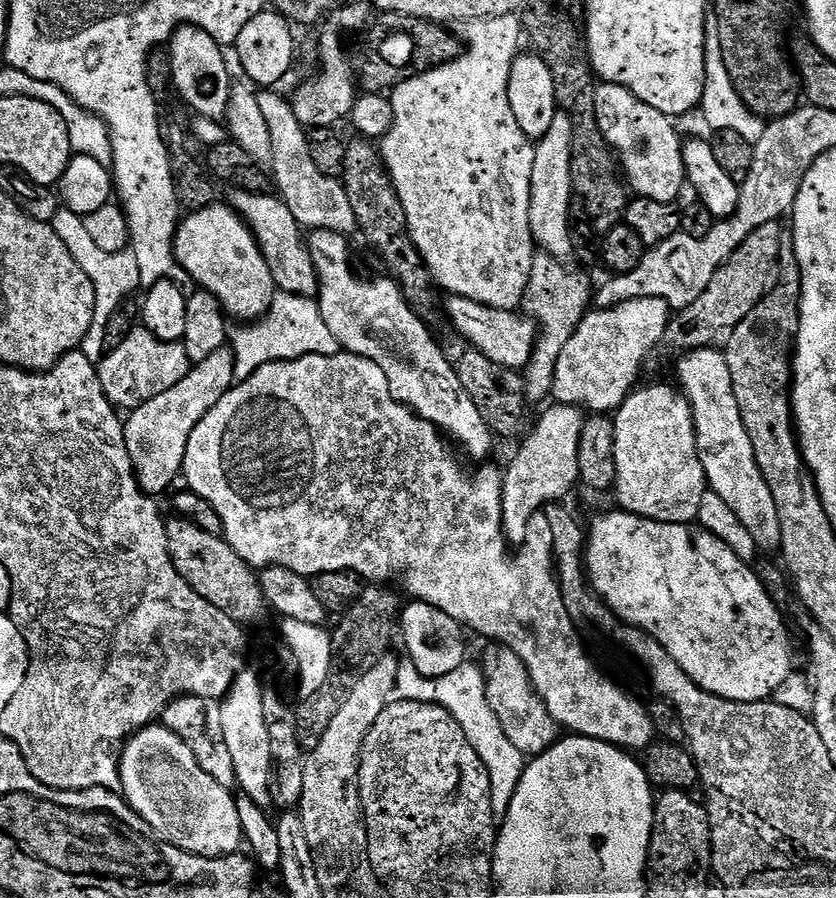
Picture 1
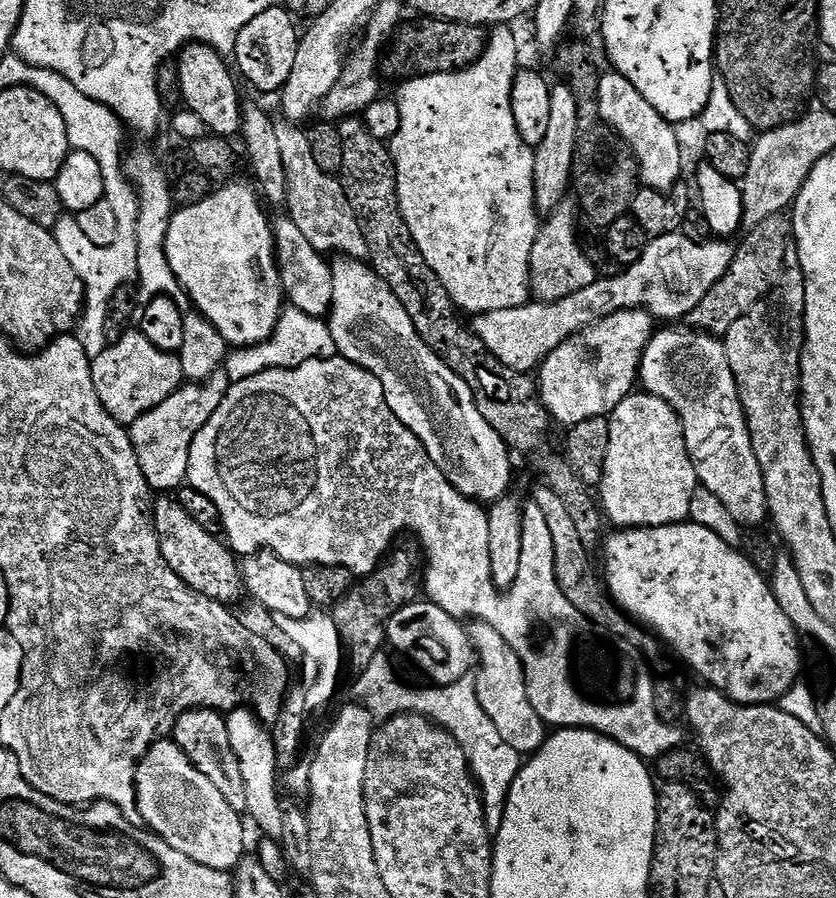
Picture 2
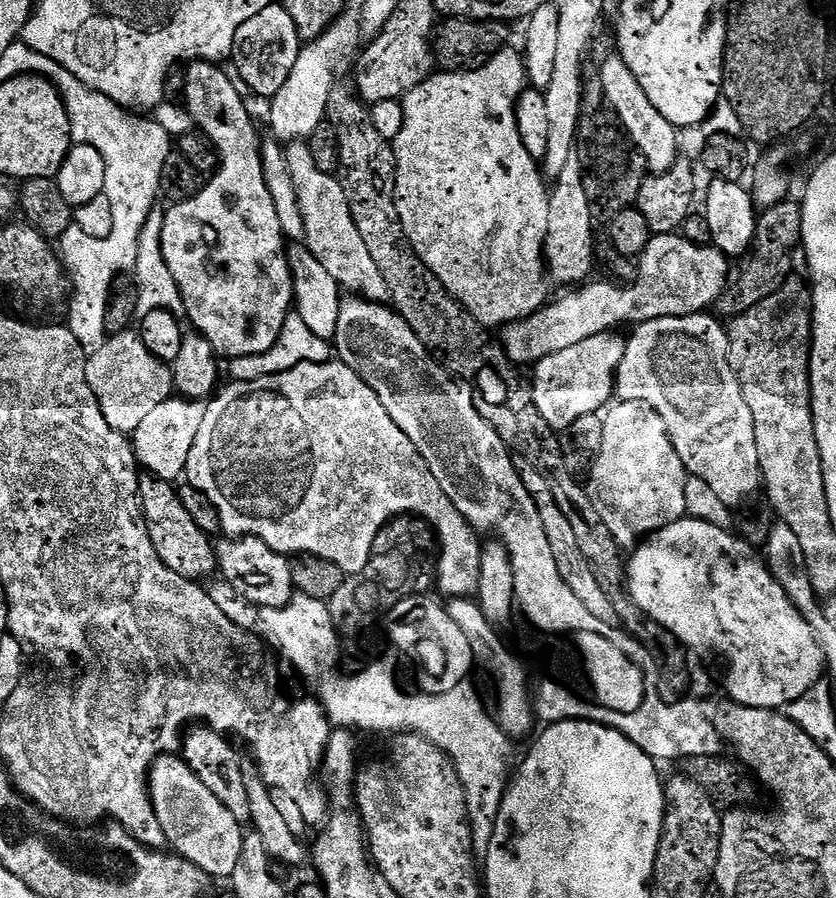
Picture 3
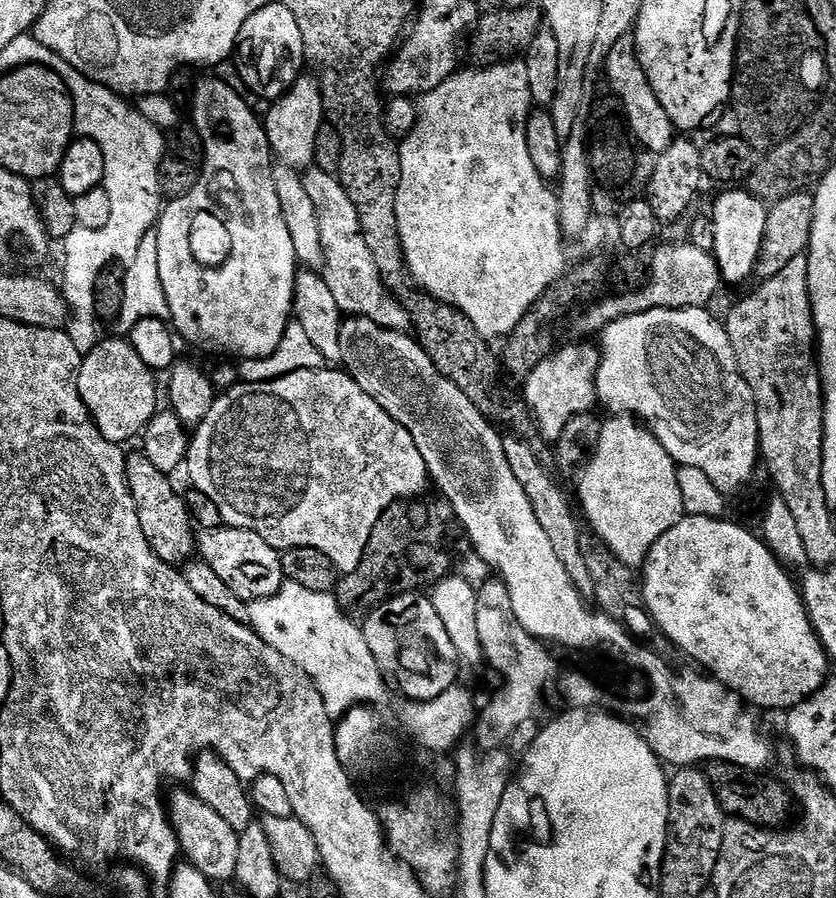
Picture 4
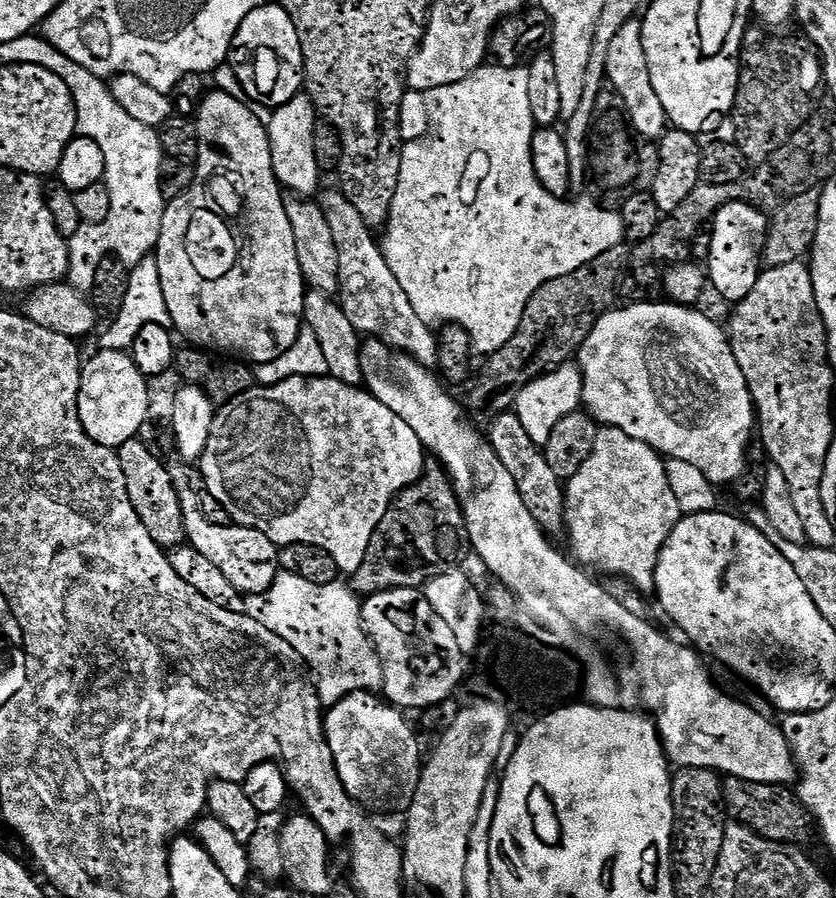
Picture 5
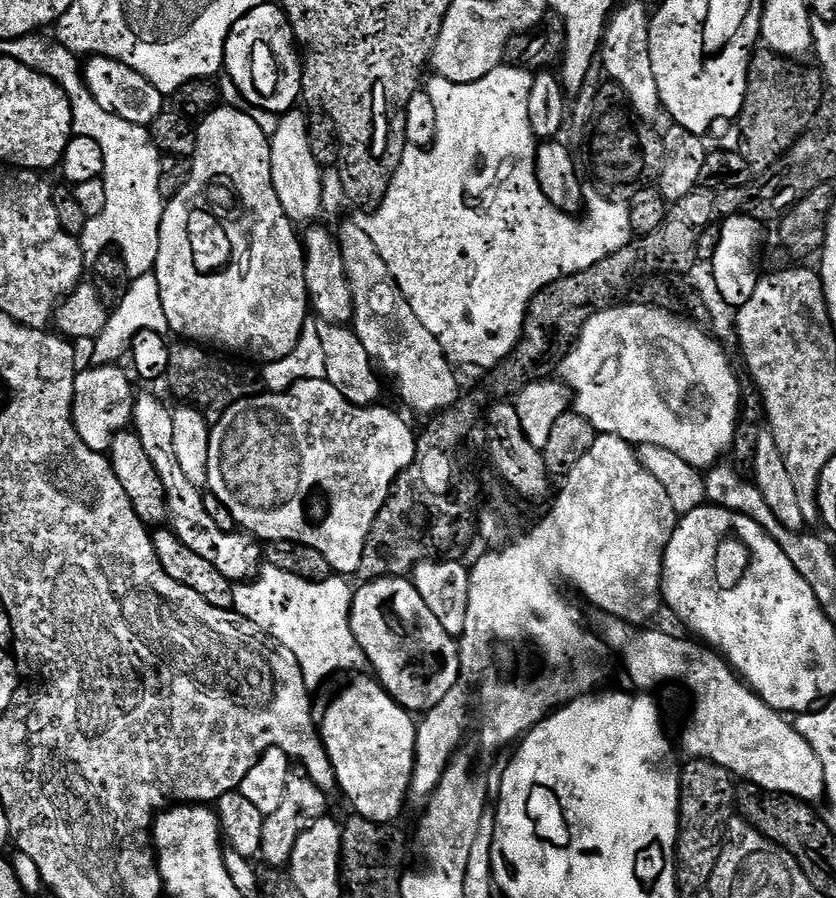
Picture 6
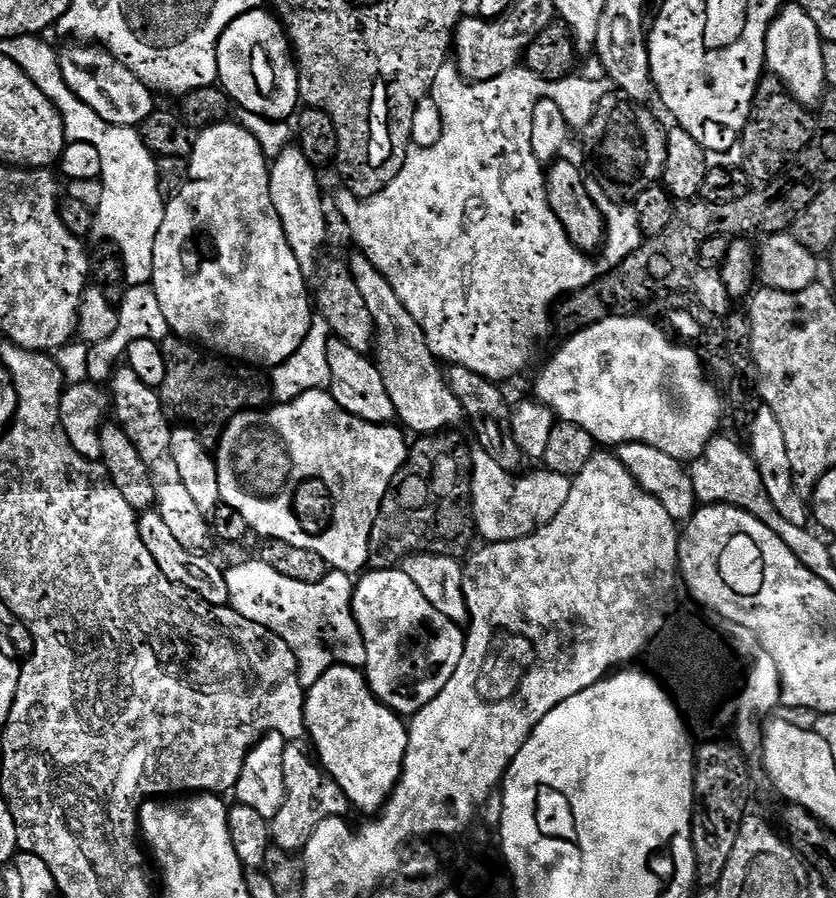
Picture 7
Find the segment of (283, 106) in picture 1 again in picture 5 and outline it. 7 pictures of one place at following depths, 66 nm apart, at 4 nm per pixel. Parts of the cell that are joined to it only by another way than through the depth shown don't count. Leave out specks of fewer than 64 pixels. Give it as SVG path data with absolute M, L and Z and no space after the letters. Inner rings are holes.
M321 191L318 203L325 214L326 222L330 224L330 234L334 234L334 246L338 246L338 303L346 318L350 318L350 326L354 326L357 333L365 337L381 340L397 352L413 356L423 368L435 369L438 364L437 335L422 318L418 318L414 306L410 306L406 290L402 290L398 278L394 278L394 270L390 270L386 262L383 247L378 243L377 237L376 240L372 237L375 236L373 229L366 226L362 214L354 210L343 191L335 191Z

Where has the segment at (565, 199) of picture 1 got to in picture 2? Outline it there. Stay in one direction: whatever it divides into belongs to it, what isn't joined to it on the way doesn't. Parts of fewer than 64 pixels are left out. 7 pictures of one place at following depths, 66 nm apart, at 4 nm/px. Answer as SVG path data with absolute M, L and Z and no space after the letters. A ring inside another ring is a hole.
M559 83L551 85L550 123L546 125L546 138L542 138L542 142L534 150L534 198L536 199L537 213L540 214L553 212L569 195L572 182L572 163L578 138L578 102L574 102L574 94L567 83Z

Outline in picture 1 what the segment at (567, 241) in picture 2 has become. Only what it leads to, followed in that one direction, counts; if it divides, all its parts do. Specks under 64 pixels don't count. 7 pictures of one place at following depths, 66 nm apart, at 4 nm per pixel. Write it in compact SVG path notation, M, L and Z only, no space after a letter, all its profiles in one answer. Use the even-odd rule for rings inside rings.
M537 251L532 257L532 269L530 270L530 282L526 286L526 294L522 305L523 311L531 319L535 320L538 329L536 337L536 348L532 352L532 357L522 369L524 380L524 394L529 401L549 399L552 396L552 387L554 386L554 370L558 366L558 358L570 342L570 338L576 333L576 327L584 321L586 313L594 300L594 284L592 280L580 268L567 268L569 265L563 260L557 260L548 252Z

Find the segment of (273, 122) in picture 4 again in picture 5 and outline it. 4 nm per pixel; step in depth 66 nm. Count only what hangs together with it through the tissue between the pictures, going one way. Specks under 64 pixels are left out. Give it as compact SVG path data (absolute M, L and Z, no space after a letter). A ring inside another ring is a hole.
M301 94L290 98L290 102L275 109L269 116L272 117L267 117L266 127L277 182L281 189L297 197L311 197L313 195L311 192L315 193L321 187L319 184L322 179L318 158L314 158L314 130L318 123L318 113L314 102L307 94Z

